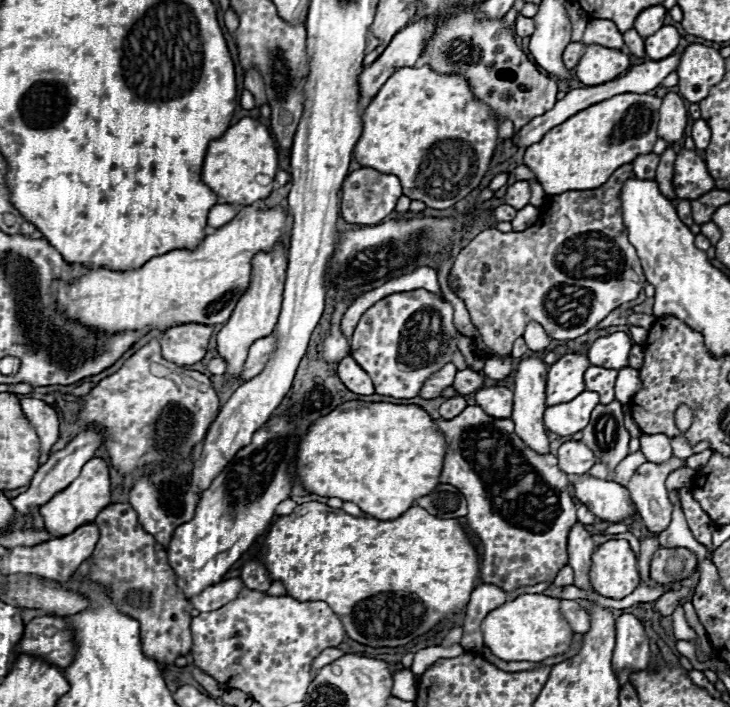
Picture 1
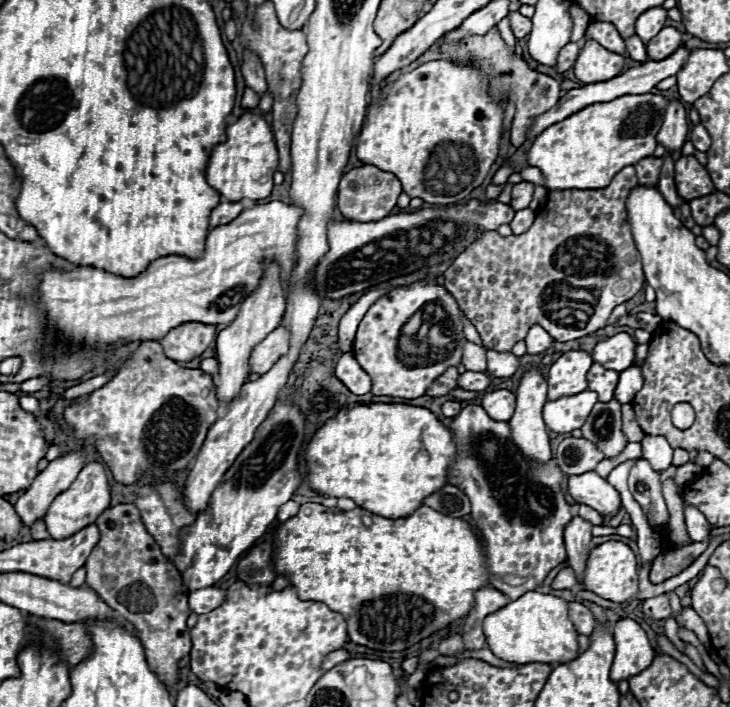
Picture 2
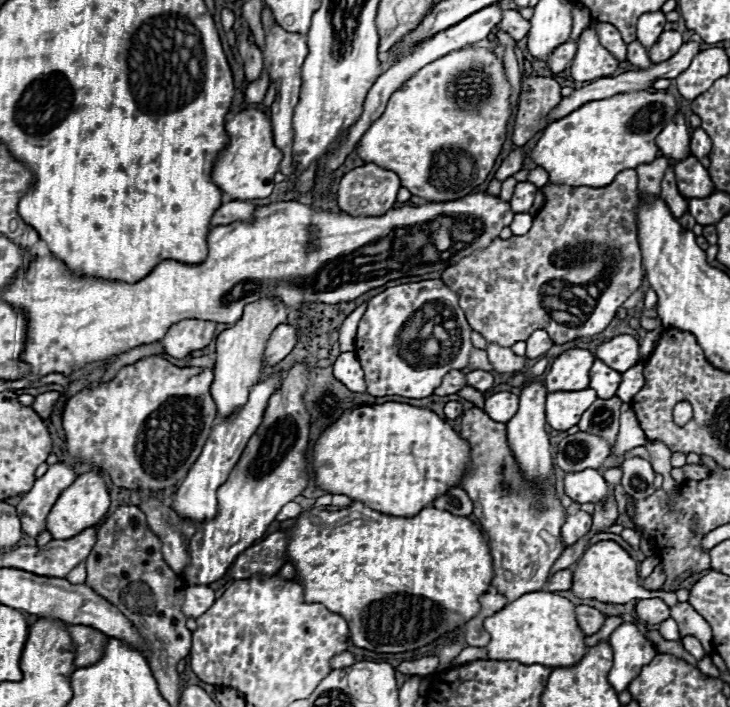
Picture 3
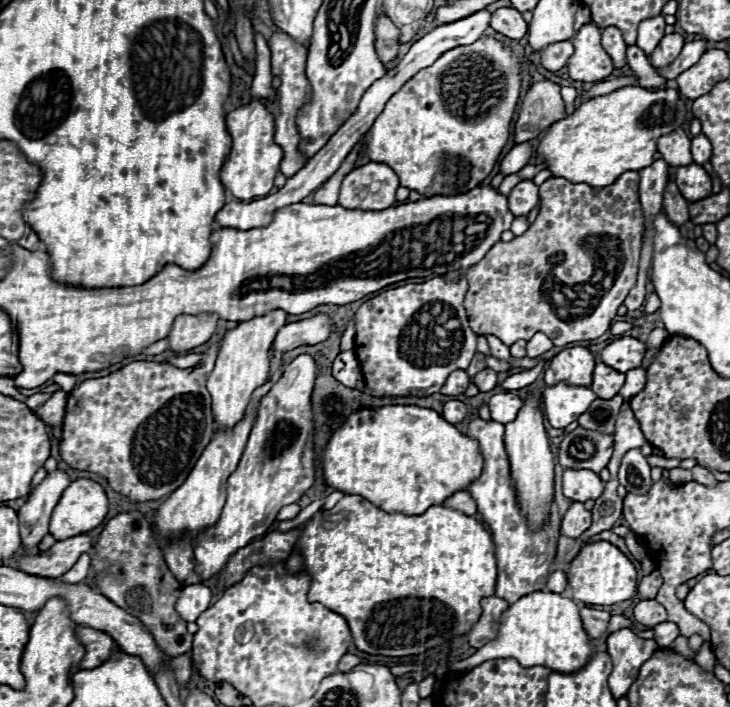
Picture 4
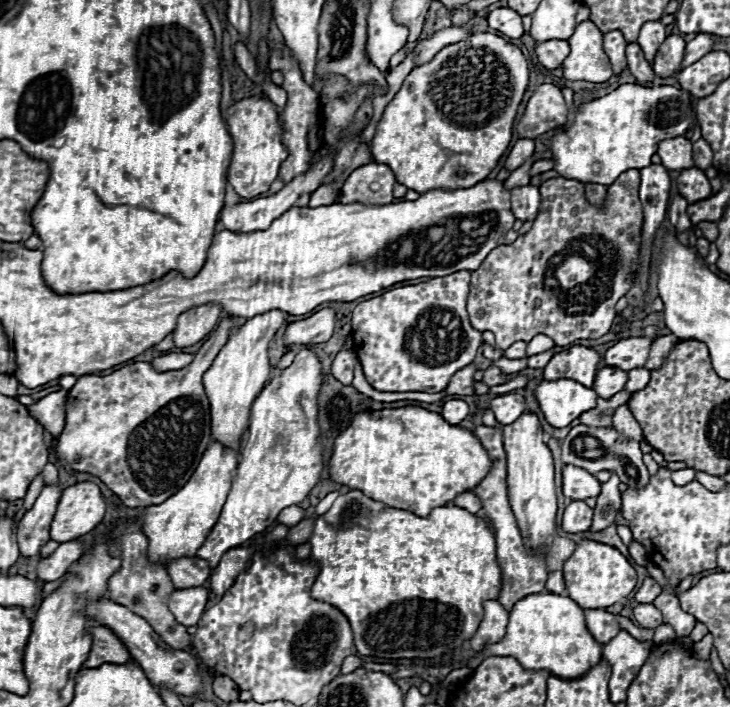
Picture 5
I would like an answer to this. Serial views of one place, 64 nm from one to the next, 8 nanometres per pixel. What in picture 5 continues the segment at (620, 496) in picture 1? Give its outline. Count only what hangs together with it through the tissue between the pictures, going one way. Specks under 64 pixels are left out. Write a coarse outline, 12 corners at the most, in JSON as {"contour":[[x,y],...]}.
{"contour":[[562,466],[564,496],[586,500],[600,494],[594,474]]}

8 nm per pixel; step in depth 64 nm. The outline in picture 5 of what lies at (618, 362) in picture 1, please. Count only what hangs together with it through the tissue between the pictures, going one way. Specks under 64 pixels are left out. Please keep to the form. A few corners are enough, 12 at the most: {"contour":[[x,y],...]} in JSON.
{"contour":[[624,338],[604,362],[622,370],[648,362],[652,338]]}

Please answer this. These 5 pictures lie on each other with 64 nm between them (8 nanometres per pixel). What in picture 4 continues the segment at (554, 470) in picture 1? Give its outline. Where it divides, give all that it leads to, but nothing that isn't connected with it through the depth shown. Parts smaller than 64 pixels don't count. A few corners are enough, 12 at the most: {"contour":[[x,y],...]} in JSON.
{"contour":[[474,418],[466,434],[486,462],[466,490],[494,538],[496,596],[514,604],[546,588],[550,522],[520,516],[504,424]]}

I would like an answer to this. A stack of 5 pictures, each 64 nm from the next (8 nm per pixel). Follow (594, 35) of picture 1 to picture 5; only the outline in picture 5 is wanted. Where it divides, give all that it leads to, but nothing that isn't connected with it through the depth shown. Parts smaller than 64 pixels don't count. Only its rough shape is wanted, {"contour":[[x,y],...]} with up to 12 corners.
{"contour":[[622,32],[604,34],[604,50],[614,76],[626,70]]}

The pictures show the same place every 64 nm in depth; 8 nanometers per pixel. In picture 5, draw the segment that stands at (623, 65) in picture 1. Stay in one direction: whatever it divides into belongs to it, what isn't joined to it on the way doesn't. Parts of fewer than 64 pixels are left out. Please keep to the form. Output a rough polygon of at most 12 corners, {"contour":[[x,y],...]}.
{"contour":[[590,20],[568,38],[566,80],[606,82],[612,76],[604,34]]}

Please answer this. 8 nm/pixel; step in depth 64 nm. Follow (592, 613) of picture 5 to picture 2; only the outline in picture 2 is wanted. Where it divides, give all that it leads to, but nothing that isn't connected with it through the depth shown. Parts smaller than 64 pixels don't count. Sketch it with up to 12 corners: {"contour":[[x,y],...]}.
{"contour":[[570,602],[578,634],[590,636],[596,628],[596,616],[580,602]]}

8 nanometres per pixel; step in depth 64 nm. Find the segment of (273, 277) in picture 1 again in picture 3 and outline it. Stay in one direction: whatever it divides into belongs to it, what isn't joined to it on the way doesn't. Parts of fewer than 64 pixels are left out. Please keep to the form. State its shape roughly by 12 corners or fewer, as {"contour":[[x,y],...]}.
{"contour":[[262,298],[216,340],[212,398],[222,418],[264,378],[286,306]]}

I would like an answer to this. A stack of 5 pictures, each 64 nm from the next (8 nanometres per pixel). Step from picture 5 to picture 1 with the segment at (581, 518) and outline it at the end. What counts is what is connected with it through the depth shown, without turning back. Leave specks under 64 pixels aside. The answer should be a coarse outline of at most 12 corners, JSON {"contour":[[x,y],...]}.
{"contour":[[576,522],[568,534],[574,586],[592,590],[592,534]]}

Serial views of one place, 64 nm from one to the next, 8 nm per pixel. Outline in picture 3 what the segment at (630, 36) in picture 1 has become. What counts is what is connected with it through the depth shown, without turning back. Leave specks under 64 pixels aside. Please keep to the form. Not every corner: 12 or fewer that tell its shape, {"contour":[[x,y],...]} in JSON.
{"contour":[[640,42],[628,44],[628,62],[648,68],[648,50]]}

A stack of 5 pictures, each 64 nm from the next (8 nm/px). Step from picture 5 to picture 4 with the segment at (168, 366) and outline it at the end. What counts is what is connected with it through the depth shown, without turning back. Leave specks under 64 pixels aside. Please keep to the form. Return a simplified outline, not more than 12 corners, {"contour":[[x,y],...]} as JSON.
{"contour":[[180,354],[164,362],[174,368],[192,368],[200,362],[198,354]]}

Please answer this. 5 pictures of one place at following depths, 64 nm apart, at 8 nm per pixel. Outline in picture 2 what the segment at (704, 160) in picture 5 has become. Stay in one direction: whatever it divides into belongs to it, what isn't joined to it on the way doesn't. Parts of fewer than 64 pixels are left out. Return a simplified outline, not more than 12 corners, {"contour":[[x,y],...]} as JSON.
{"contour":[[702,124],[692,128],[690,140],[698,152],[710,148],[710,136]]}

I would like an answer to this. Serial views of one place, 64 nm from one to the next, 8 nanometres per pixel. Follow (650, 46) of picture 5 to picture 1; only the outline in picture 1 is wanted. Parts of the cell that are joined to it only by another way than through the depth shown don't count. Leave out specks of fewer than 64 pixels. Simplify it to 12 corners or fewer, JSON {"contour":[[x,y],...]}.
{"contour":[[664,6],[638,14],[634,28],[642,38],[664,26]]}

